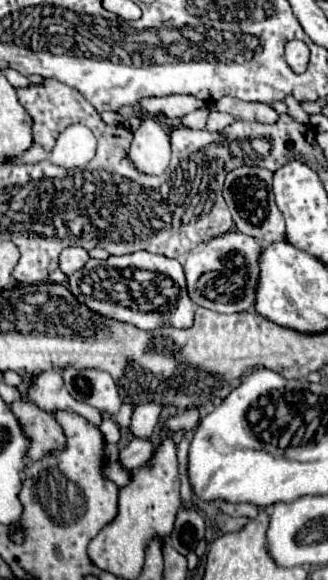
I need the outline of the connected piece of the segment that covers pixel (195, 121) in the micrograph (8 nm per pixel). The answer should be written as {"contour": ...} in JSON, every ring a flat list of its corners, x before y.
{"contour":[[206,108,194,110,192,114,184,116,182,122,184,122,188,128,198,128,198,130,202,130,202,128,206,128,206,122,208,122,208,110,206,110]]}

